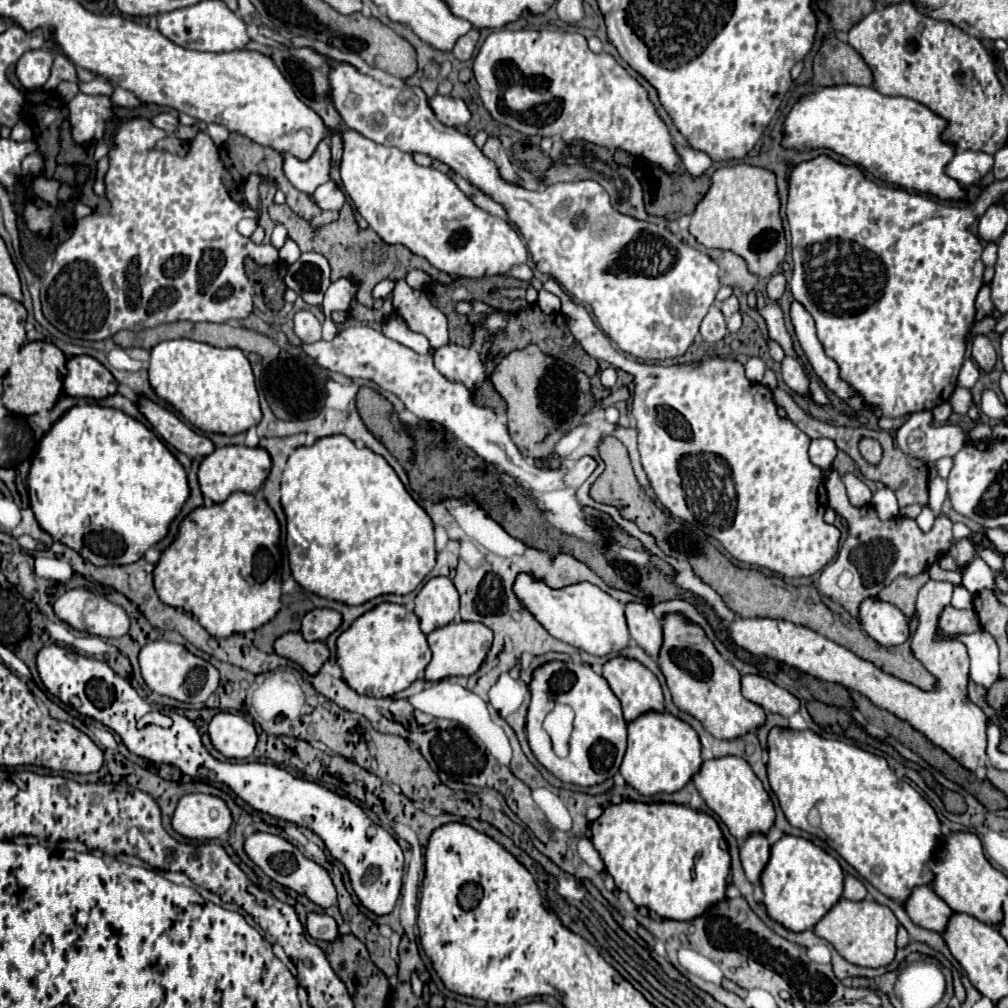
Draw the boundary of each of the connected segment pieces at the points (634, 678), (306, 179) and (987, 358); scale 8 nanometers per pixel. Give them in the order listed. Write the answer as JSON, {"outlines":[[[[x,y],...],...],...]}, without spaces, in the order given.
{"outlines":[[[[616,656],[602,666],[602,676],[622,702],[624,718],[628,722],[650,710],[664,710],[658,678],[638,660]]],[[[324,140],[316,148],[312,160],[296,160],[292,154],[284,154],[284,174],[292,186],[312,194],[316,186],[330,180],[330,144]]],[[[976,336],[972,340],[972,358],[984,372],[992,372],[996,366],[996,352],[986,336]]]]}

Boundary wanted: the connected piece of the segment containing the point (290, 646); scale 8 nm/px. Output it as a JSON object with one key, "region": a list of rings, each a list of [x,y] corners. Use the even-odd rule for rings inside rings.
{"region":[[[286,632],[274,642],[274,652],[300,664],[308,674],[316,674],[330,652],[324,642],[306,642],[300,632]]]}

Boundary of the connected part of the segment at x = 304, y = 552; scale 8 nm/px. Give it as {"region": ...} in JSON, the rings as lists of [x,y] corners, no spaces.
{"region":[[[324,436],[316,440],[312,446],[300,446],[296,448],[282,472],[282,508],[286,514],[286,548],[288,548],[288,560],[294,580],[308,592],[314,592],[322,598],[330,598],[344,604],[364,604],[376,596],[382,594],[408,594],[418,588],[418,584],[432,572],[436,564],[436,550],[434,550],[434,526],[426,510],[410,496],[410,492],[400,482],[398,474],[392,470],[392,466],[378,454],[374,454],[370,448],[358,448],[352,440],[346,436]]]}

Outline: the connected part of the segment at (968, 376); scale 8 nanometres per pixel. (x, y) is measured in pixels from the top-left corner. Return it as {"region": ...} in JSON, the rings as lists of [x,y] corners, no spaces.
{"region":[[[968,356],[964,360],[964,366],[960,370],[960,376],[958,376],[958,386],[962,388],[972,388],[976,384],[980,377],[980,369],[975,364],[972,358]]]}

